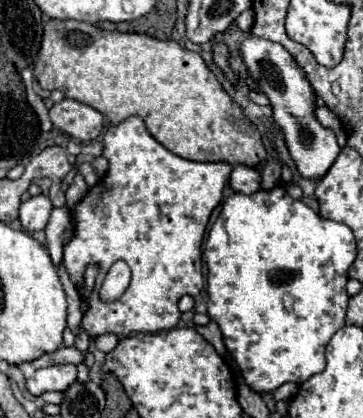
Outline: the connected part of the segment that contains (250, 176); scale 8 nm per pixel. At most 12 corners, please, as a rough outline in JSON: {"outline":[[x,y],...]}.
{"outline":[[236,166],[228,180],[240,194],[260,188],[260,172],[250,166]]}

